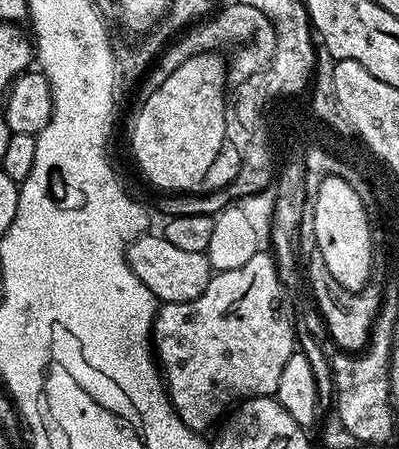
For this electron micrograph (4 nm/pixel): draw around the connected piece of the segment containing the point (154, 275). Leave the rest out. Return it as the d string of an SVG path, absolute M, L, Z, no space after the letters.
M145 233L135 239L128 247L128 264L133 273L150 289L161 304L194 301L206 289L212 280L212 266L208 264L208 256L204 253L190 253L187 249L178 249L166 241L163 234Z

